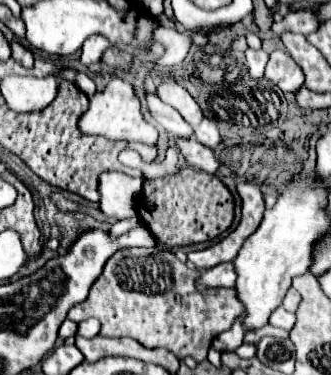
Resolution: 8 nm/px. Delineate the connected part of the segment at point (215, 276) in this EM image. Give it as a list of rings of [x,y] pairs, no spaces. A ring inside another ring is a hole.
[[[223,263],[217,267],[211,267],[207,271],[203,271],[201,279],[199,279],[199,287],[235,287],[235,265],[233,263]]]

